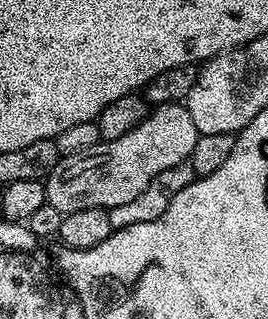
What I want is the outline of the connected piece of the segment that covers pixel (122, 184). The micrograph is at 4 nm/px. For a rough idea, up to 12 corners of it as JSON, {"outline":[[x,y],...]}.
{"outline":[[185,103],[151,107],[128,134],[59,159],[46,203],[111,209],[199,138]]}

